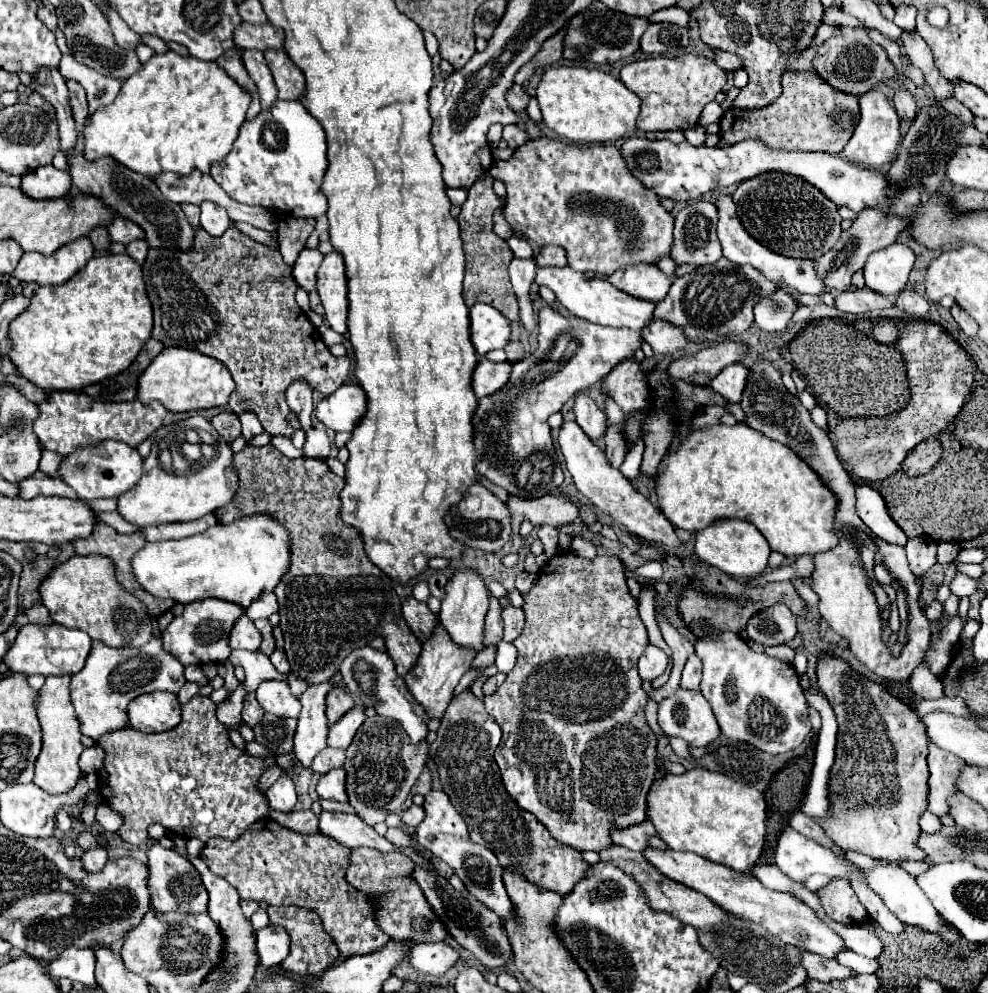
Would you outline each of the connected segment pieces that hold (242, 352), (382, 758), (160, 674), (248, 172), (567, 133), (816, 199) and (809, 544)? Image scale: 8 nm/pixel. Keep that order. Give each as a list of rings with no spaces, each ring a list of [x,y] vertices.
[[[200,226],[194,230],[194,244],[188,250],[150,248],[146,262],[142,264],[142,272],[148,298],[154,308],[152,336],[164,346],[194,348],[206,356],[222,360],[236,382],[228,402],[230,410],[236,416],[254,412],[268,434],[292,438],[296,432],[288,424],[290,408],[284,398],[286,388],[292,382],[304,380],[312,390],[318,390],[324,396],[344,384],[350,370],[350,360],[346,356],[332,356],[318,330],[298,308],[294,300],[298,284],[292,276],[292,268],[282,260],[280,250],[256,242],[236,228],[228,228],[222,236],[214,238]]]
[[[366,718],[346,750],[346,794],[350,806],[368,824],[386,822],[388,814],[400,812],[410,788],[428,760],[428,744],[412,744],[400,722],[392,718]]]
[[[152,636],[150,642],[140,648],[108,648],[106,644],[100,644],[100,640],[94,640],[86,666],[72,676],[70,684],[80,732],[92,740],[100,740],[108,732],[122,730],[128,726],[126,708],[134,698],[158,690],[178,694],[185,682],[184,666],[164,650],[162,638]]]
[[[278,100],[278,104],[268,112],[260,112],[252,122],[244,122],[238,138],[232,144],[232,152],[224,160],[212,164],[210,176],[236,202],[264,206],[268,210],[278,210],[300,218],[318,218],[328,210],[328,198],[320,190],[324,174],[328,170],[326,150],[324,128],[308,114],[308,110],[298,100]]]
[[[578,65],[548,68],[536,90],[542,122],[560,138],[576,144],[608,144],[636,132],[640,98],[618,78]]]
[[[764,172],[744,180],[738,184],[732,198],[748,234],[766,248],[790,258],[820,258],[838,242],[842,234],[842,218],[836,204],[810,182],[786,172]]]
[[[716,424],[692,432],[678,452],[664,456],[656,476],[656,492],[662,514],[682,530],[698,532],[724,518],[750,520],[764,534],[774,552],[792,558],[826,552],[838,544],[838,536],[834,532],[834,516],[838,508],[836,494],[786,444],[768,440],[768,436],[748,428],[746,424]]]

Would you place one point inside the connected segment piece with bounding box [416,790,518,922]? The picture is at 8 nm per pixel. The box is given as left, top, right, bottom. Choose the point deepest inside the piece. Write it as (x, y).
(444, 833)

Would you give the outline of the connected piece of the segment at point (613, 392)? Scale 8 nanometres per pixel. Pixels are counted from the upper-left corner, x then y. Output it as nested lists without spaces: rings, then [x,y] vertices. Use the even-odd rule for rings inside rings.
[[[626,358],[616,364],[602,378],[602,394],[612,398],[628,416],[640,408],[648,408],[648,386],[646,372],[636,358]]]

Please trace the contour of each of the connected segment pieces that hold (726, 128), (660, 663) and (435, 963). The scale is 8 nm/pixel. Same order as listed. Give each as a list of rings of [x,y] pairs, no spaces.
[[[792,70],[784,72],[782,88],[784,90],[780,98],[766,108],[726,110],[726,114],[720,120],[722,140],[726,144],[736,144],[736,142],[754,138],[764,142],[770,150],[838,154],[858,124],[858,118],[860,118],[858,98],[836,92],[830,84],[826,84],[822,78],[810,72],[792,72]]]
[[[648,644],[648,648],[644,650],[644,654],[638,660],[640,678],[654,682],[658,676],[662,676],[666,672],[666,668],[668,668],[668,656],[660,648]]]
[[[420,942],[412,948],[412,966],[420,974],[428,976],[444,976],[456,962],[460,954],[446,942]]]

